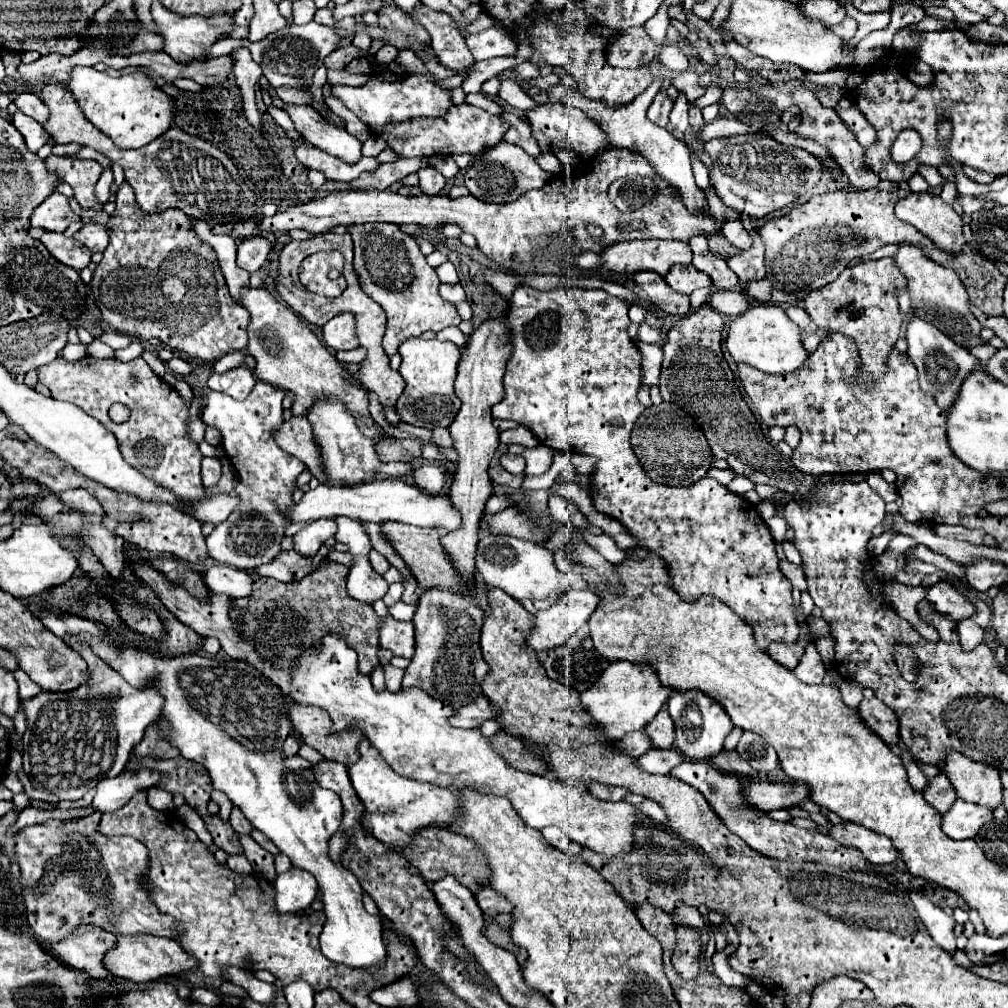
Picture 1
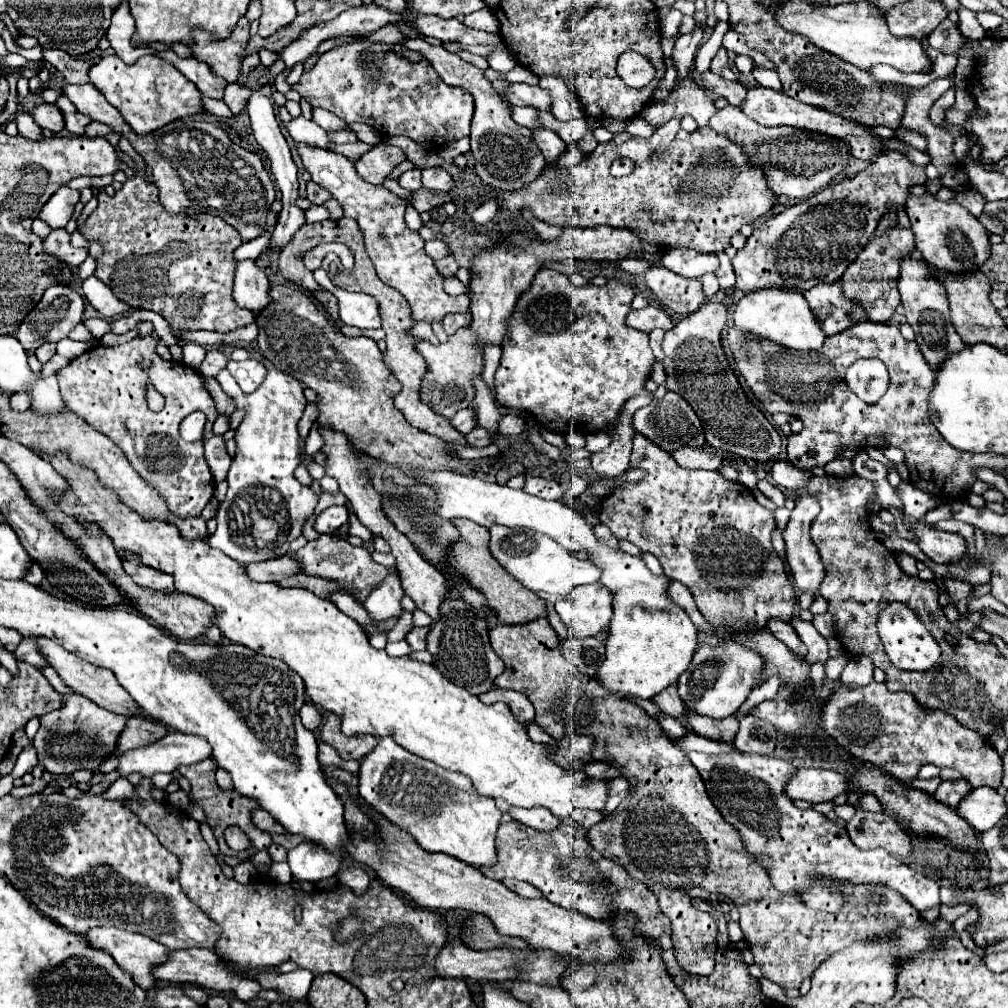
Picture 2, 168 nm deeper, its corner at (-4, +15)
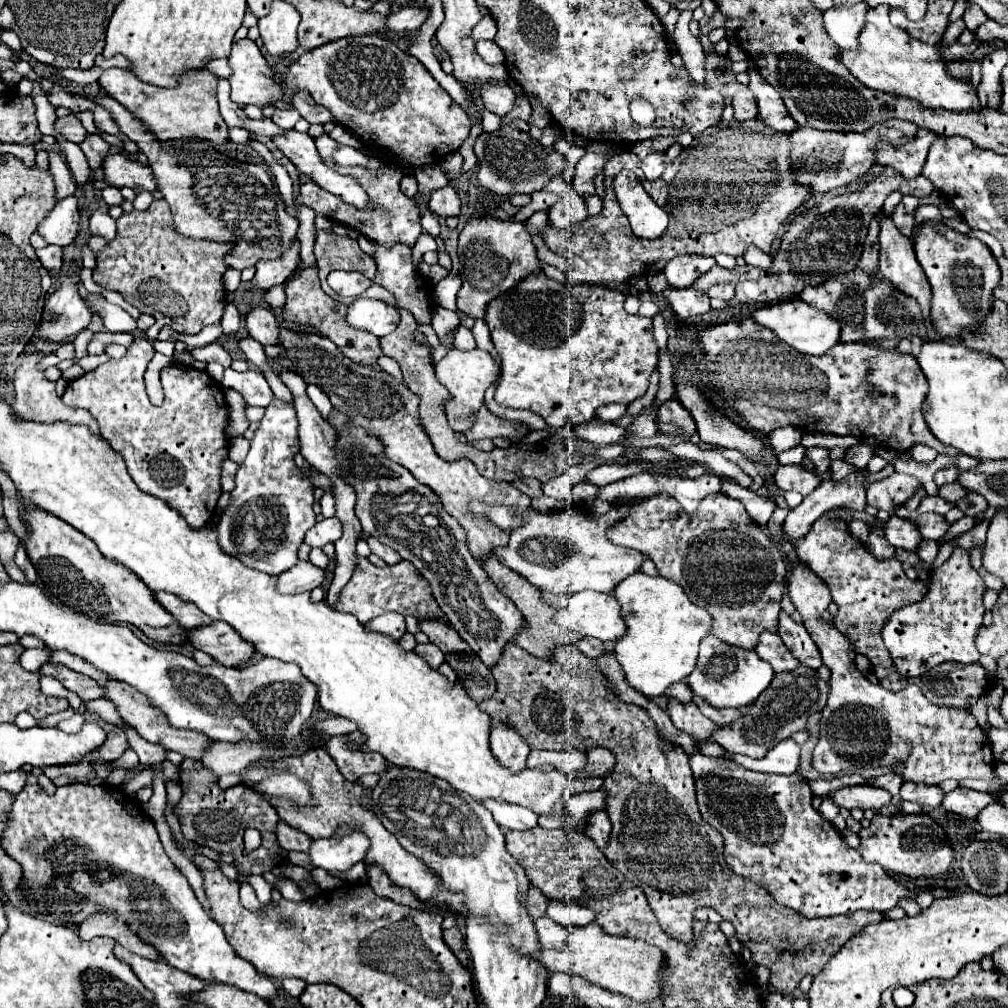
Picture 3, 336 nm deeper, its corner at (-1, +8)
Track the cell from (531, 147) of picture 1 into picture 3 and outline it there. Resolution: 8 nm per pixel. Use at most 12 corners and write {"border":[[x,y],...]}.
{"border":[[554,177],[546,189],[560,195],[548,217],[572,231],[588,217],[584,199]]}

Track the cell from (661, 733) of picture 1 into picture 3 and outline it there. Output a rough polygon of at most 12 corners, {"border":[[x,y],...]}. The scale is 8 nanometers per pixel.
{"border":[[674,683],[666,697],[692,701],[692,689],[686,683]]}

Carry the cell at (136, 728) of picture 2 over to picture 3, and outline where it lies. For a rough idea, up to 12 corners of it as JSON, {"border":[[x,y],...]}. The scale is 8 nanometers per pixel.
{"border":[[86,711],[106,731],[102,747],[86,753],[86,763],[116,761],[128,749],[126,733]]}

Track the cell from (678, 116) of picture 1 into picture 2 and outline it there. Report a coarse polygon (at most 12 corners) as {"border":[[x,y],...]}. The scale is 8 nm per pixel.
{"border":[[671,118],[651,138],[653,150],[665,146],[677,136],[681,118]]}

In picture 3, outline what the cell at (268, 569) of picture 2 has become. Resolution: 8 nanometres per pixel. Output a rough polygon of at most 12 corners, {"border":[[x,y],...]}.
{"border":[[300,561],[278,575],[278,591],[304,593],[320,587],[326,571]]}

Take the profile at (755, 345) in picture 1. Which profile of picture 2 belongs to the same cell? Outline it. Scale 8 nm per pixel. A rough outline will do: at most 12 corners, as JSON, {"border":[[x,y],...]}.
{"border":[[749,292],[739,330],[789,350],[825,340],[801,292]]}

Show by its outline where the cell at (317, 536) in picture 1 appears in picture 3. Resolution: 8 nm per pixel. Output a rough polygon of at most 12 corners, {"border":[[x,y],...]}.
{"border":[[322,519],[308,529],[304,541],[324,547],[342,537],[340,519]]}

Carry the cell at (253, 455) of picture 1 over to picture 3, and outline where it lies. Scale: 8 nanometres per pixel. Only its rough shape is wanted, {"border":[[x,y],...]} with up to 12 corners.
{"border":[[266,407],[218,521],[220,547],[268,575],[316,523],[294,407]]}

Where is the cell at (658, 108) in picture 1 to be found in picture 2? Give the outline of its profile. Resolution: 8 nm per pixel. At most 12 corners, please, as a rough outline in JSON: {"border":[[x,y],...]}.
{"border":[[695,12],[697,28],[683,34],[673,46],[677,82],[687,76],[703,40],[705,12]]}

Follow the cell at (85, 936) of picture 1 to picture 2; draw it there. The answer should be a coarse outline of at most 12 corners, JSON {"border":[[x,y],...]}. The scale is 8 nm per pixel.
{"border":[[93,928],[91,948],[109,952],[141,988],[167,958],[163,944],[119,928]]}

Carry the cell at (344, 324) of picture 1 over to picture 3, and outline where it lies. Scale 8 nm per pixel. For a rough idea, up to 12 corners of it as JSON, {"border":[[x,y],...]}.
{"border":[[356,299],[348,323],[378,337],[400,321],[396,307],[378,299]]}

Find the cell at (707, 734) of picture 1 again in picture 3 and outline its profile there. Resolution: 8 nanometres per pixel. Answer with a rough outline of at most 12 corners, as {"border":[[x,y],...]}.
{"border":[[714,635],[688,685],[718,709],[750,705],[774,671]]}

